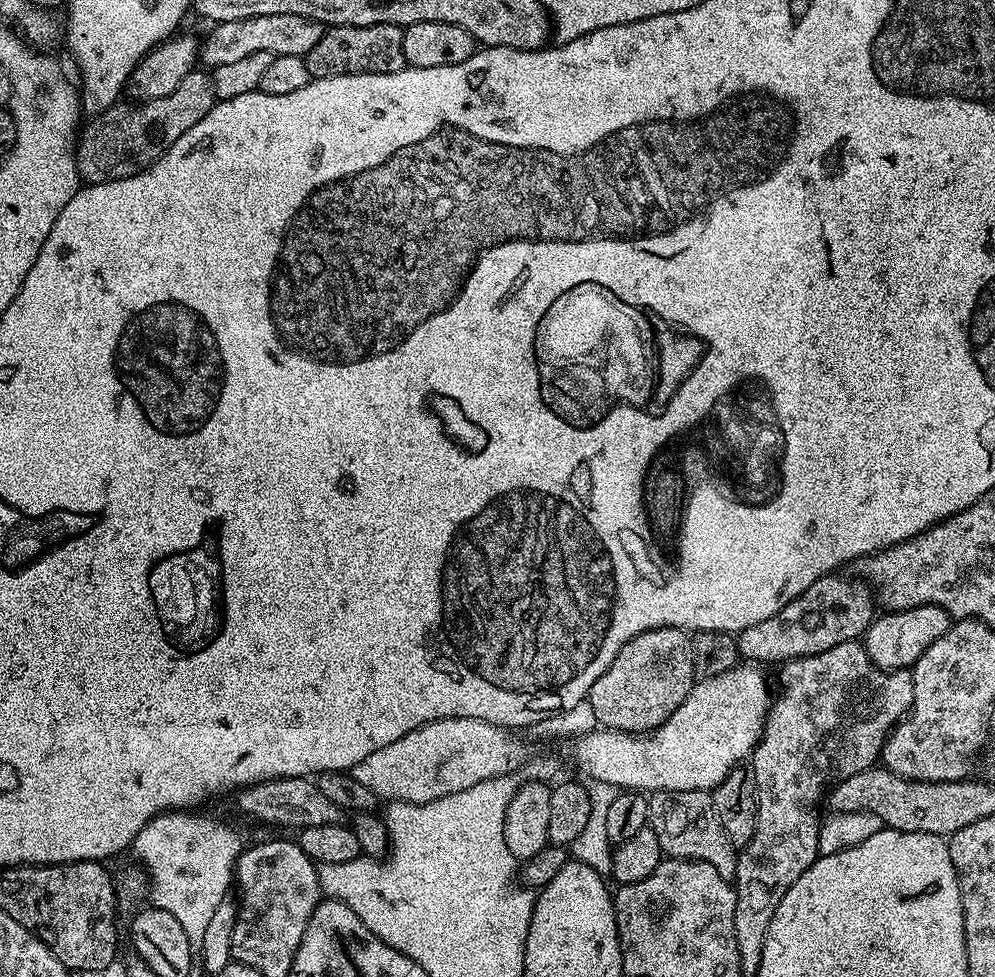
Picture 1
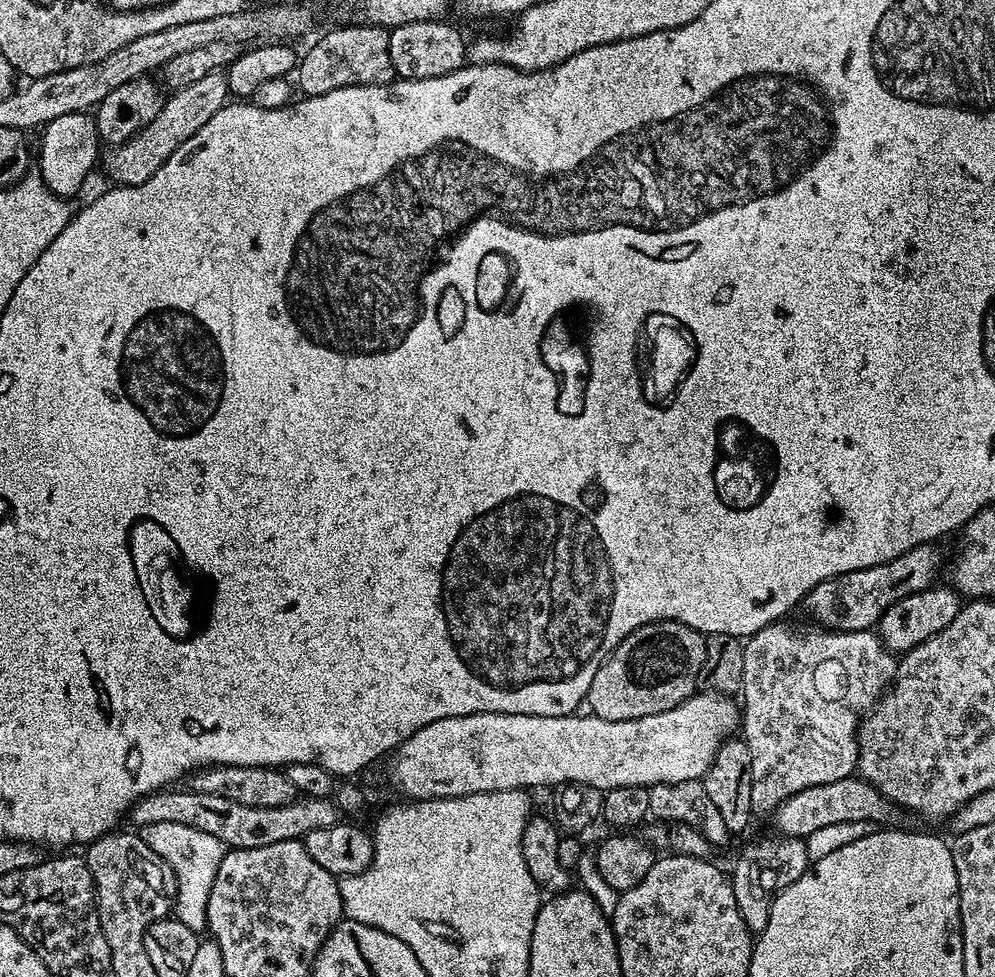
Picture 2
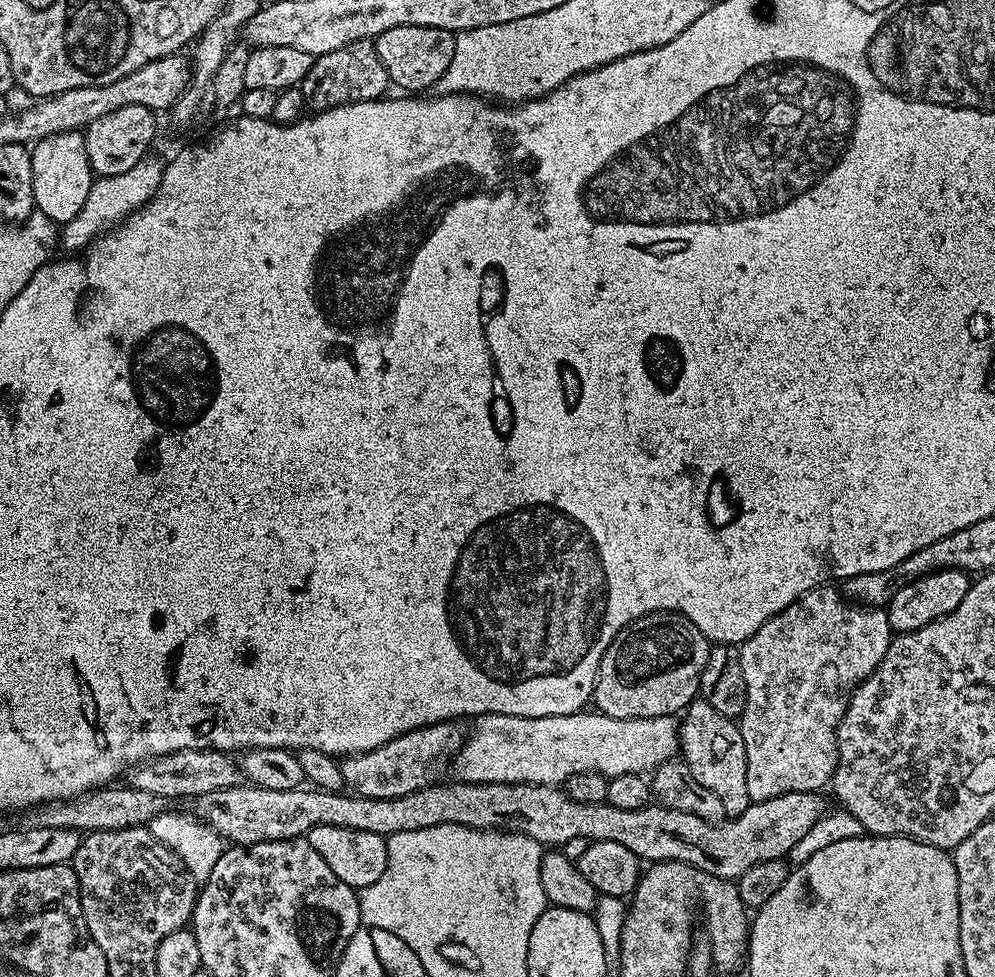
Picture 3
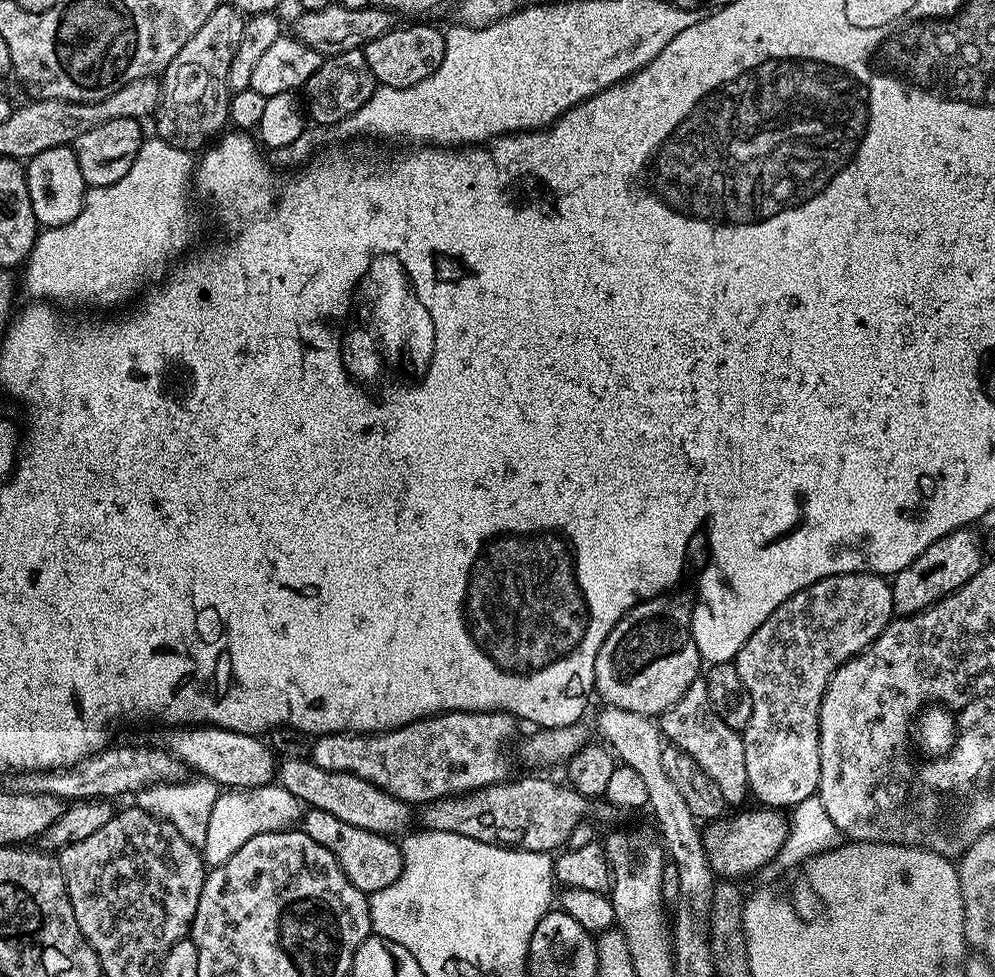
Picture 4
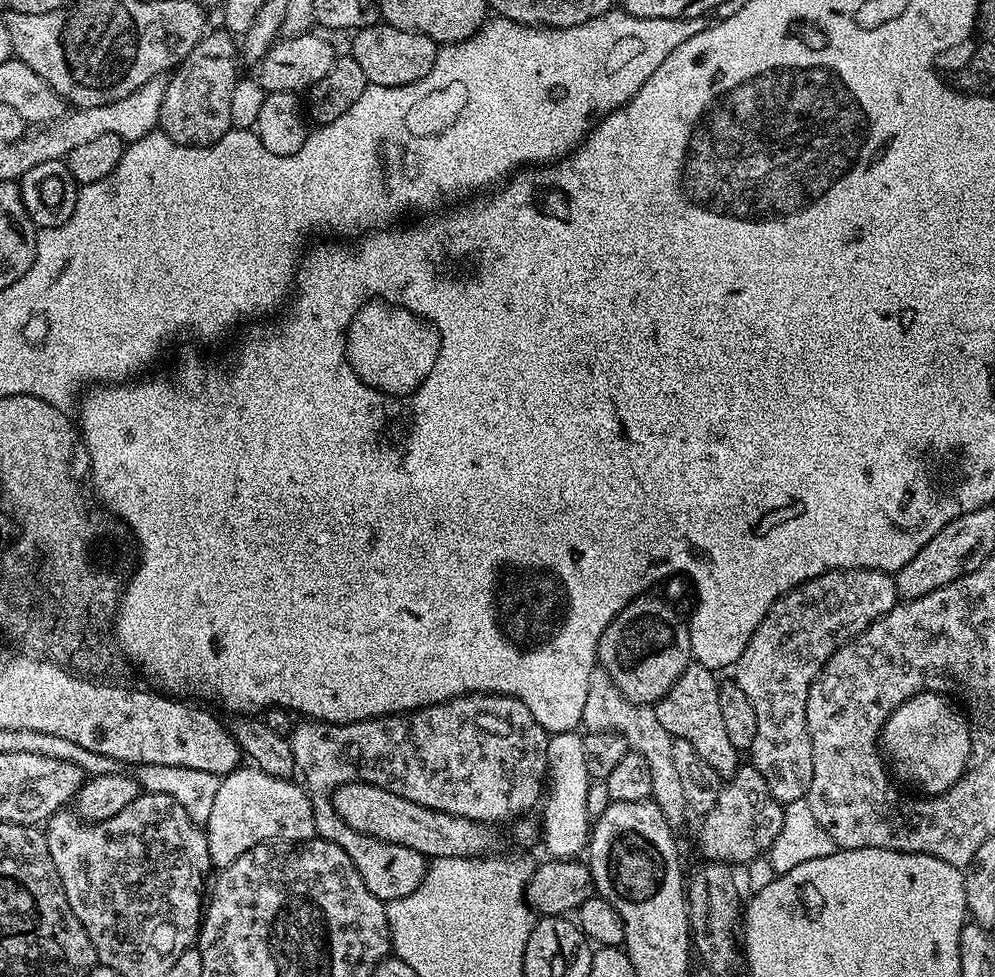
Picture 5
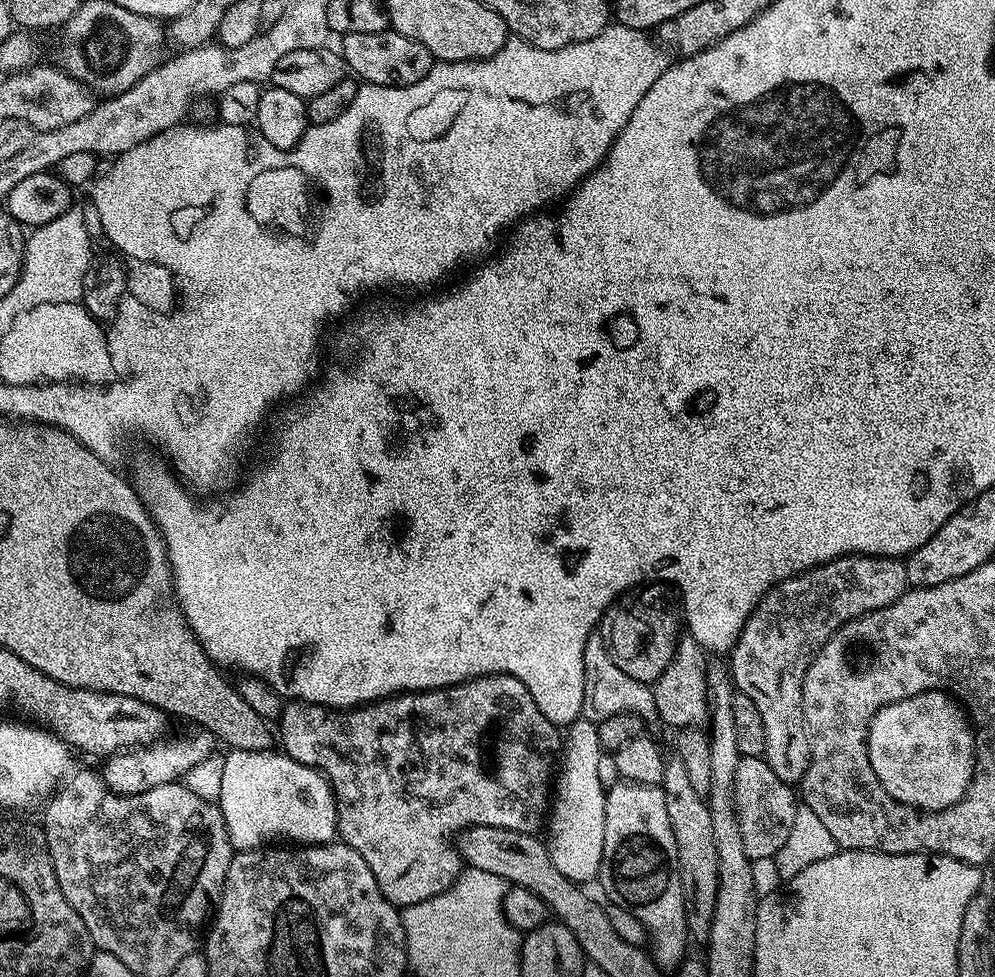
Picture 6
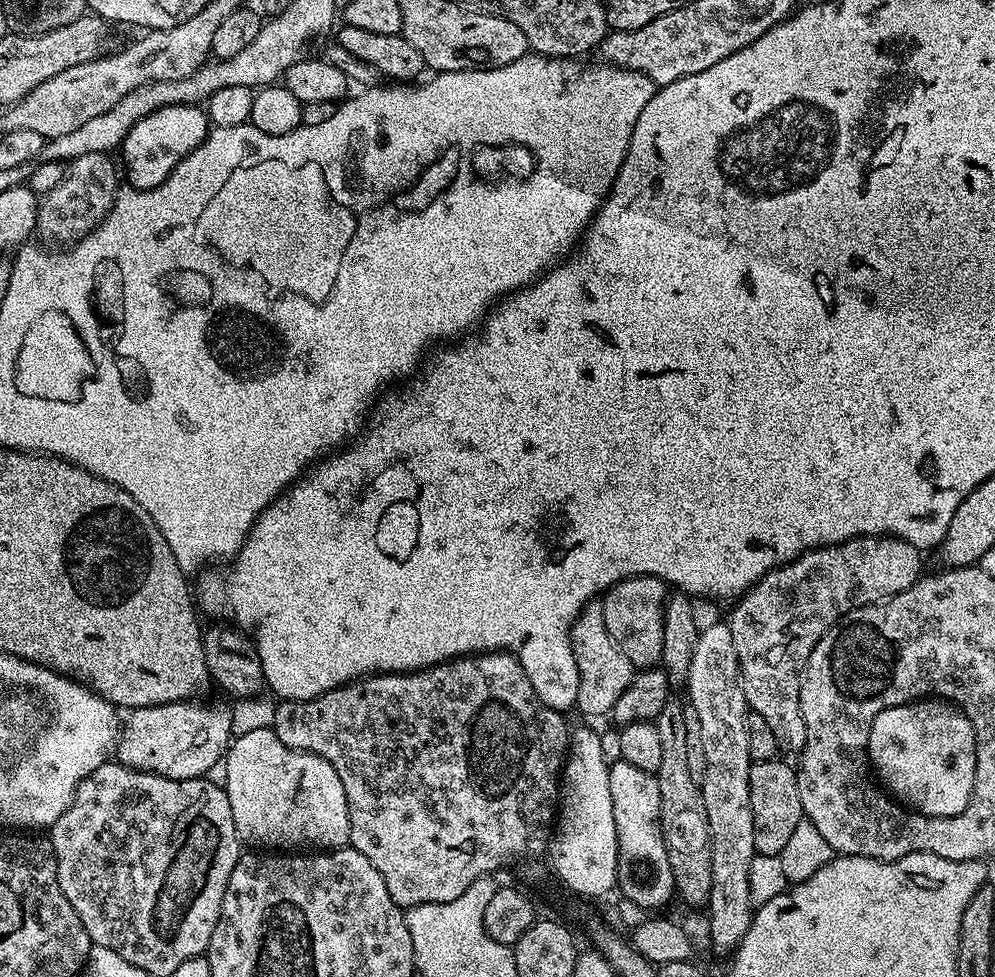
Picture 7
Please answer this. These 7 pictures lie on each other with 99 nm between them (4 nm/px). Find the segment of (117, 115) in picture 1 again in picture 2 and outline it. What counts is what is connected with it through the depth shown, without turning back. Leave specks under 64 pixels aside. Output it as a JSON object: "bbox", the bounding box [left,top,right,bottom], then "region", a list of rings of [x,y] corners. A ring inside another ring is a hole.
{"bbox":[102,71,229,185],"region":[[[223,71],[206,74],[206,78],[175,89],[171,95],[165,99],[162,110],[158,110],[158,118],[154,118],[150,126],[131,136],[125,144],[115,145],[109,151],[112,153],[103,157],[102,168],[104,164],[113,185],[145,184],[164,165],[166,158],[186,142],[186,138],[198,134],[198,130],[202,130],[202,126],[206,126],[206,122],[210,122],[210,118],[229,103],[228,78]]]}

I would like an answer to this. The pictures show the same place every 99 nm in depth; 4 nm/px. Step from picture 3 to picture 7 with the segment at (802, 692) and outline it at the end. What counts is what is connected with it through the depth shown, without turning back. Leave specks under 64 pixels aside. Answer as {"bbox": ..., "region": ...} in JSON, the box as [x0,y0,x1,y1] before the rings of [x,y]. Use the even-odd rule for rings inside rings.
{"bbox":[726,536,922,753],"region":[[[855,536],[853,540],[847,540],[841,544],[835,544],[829,548],[811,548],[810,551],[802,553],[796,560],[790,561],[788,564],[781,564],[775,568],[771,568],[762,579],[749,588],[743,596],[739,597],[731,605],[732,617],[726,620],[730,634],[734,638],[734,650],[738,654],[738,666],[740,667],[740,685],[744,691],[744,697],[751,711],[762,714],[762,719],[770,725],[770,730],[774,730],[774,738],[778,742],[778,746],[785,753],[799,753],[806,742],[806,722],[802,722],[802,710],[800,709],[800,677],[803,673],[806,662],[810,658],[810,654],[814,650],[814,646],[818,646],[818,642],[834,627],[840,619],[848,612],[853,612],[856,608],[861,608],[867,604],[881,604],[882,601],[888,600],[891,596],[902,594],[902,590],[906,590],[910,586],[914,586],[922,575],[920,569],[921,549],[914,547],[910,542],[899,540],[897,536]]]}

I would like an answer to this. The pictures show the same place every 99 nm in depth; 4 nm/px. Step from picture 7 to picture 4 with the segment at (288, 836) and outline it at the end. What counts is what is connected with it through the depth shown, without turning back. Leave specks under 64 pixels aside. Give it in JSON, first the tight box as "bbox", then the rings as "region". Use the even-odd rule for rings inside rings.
{"bbox":[202,782,302,866],"region":[[[276,782],[257,788],[233,788],[221,791],[220,797],[214,802],[214,810],[210,810],[210,822],[206,826],[206,842],[202,845],[205,865],[215,866],[226,862],[226,858],[230,858],[230,854],[234,854],[238,846],[246,846],[246,842],[254,838],[254,834],[283,832],[291,829],[295,825],[292,823],[299,818],[300,811],[302,811],[300,801],[294,798],[294,794],[290,794],[290,790],[281,788]]]}

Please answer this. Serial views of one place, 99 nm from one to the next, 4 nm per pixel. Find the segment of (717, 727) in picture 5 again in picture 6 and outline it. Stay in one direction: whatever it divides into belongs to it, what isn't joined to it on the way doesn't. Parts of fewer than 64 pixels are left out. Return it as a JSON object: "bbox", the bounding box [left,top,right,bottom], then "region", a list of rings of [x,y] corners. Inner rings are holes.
{"bbox":[651,634,710,728],"region":[[[692,634],[681,635],[676,642],[676,653],[670,658],[670,666],[651,685],[656,703],[656,715],[672,727],[699,728],[710,720],[710,689],[708,686],[709,653],[700,645],[699,639]]]}

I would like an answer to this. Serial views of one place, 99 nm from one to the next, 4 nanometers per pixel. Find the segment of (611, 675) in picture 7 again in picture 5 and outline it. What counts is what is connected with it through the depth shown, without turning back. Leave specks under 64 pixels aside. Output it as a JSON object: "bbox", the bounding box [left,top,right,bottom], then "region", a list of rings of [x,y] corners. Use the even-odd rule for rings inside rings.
{"bbox":[581,666,690,830],"region":[[[597,666],[590,678],[590,690],[586,690],[586,706],[582,706],[581,725],[588,732],[617,732],[626,738],[629,749],[642,758],[650,766],[650,786],[652,787],[651,800],[666,814],[666,822],[673,830],[680,830],[684,824],[684,815],[689,815],[690,809],[686,802],[686,794],[682,791],[682,781],[678,769],[674,766],[674,738],[658,722],[655,707],[650,704],[635,704],[614,686],[610,674]]]}

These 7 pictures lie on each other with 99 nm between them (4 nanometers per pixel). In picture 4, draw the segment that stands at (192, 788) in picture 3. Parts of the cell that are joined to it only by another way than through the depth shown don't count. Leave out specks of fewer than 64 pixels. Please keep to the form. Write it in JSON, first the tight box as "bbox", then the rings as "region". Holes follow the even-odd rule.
{"bbox":[15,746,186,802],"region":[[[109,746],[79,760],[68,768],[47,772],[25,772],[15,777],[15,787],[21,792],[37,792],[56,796],[65,802],[93,798],[117,798],[123,792],[135,794],[152,784],[174,784],[186,776],[186,765],[171,752],[160,748],[115,748]],[[161,748],[161,749],[160,749]]]}

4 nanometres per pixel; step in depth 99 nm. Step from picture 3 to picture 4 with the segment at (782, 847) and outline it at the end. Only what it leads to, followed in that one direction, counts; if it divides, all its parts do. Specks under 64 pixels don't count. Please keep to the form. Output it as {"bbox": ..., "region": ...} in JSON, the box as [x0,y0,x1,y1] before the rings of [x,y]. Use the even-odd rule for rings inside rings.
{"bbox":[418,776,788,878],"region":[[[524,776],[521,780],[512,778],[489,788],[479,788],[476,792],[465,792],[462,796],[434,800],[419,809],[418,820],[429,832],[462,834],[462,838],[500,844],[504,848],[549,854],[563,849],[569,843],[567,840],[571,838],[572,831],[587,816],[593,816],[600,824],[615,822],[618,809],[609,800],[592,799],[578,794],[571,786],[561,784],[543,780],[540,776]],[[756,808],[733,818],[729,824],[709,823],[703,829],[704,853],[713,873],[720,878],[740,878],[748,876],[759,868],[775,861],[782,842],[786,842],[788,816],[775,812],[772,808]]]}

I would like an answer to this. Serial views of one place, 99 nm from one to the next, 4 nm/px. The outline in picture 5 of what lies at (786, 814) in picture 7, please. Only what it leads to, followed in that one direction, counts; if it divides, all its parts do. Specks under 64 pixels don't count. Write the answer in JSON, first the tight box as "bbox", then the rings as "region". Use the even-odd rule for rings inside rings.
{"bbox":[700,764,784,864],"region":[[[742,764],[721,787],[714,808],[705,813],[701,819],[703,822],[700,830],[700,850],[704,856],[702,858],[708,862],[720,861],[727,864],[735,864],[734,862],[746,864],[749,860],[759,859],[771,848],[774,839],[782,830],[783,817],[784,807],[770,793],[770,788],[762,778],[762,774],[759,774],[751,764]]]}

